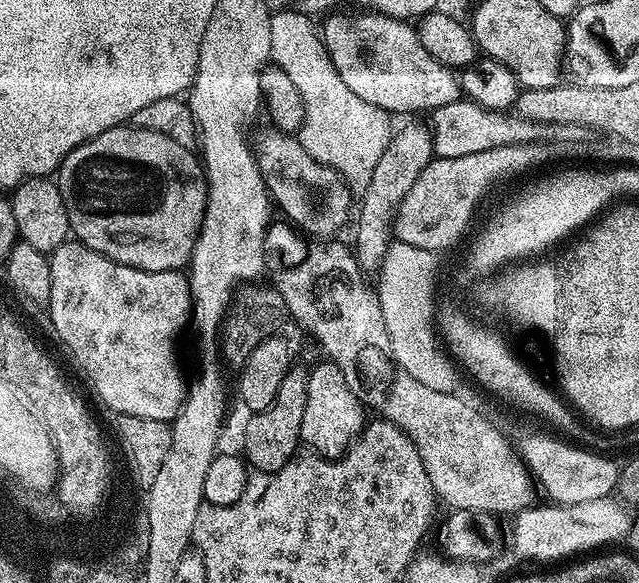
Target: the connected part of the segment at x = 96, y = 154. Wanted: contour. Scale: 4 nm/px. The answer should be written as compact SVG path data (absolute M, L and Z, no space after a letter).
M129 123L117 125L113 129L103 131L103 135L99 135L95 139L91 139L71 150L67 155L67 159L63 159L61 168L57 170L55 180L59 191L63 195L63 203L67 207L69 232L82 245L107 255L112 261L118 261L143 271L167 271L168 269L181 271L188 266L189 256L192 255L197 236L201 233L201 224L205 214L205 171L192 148L180 146L175 140L167 135L160 134L158 131L135 129Z

